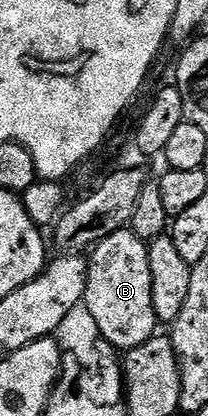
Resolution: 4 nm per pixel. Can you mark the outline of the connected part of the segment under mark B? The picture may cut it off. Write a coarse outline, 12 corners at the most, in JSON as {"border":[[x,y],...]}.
{"border":[[111,230],[88,258],[84,310],[118,352],[155,337],[147,243]]}

